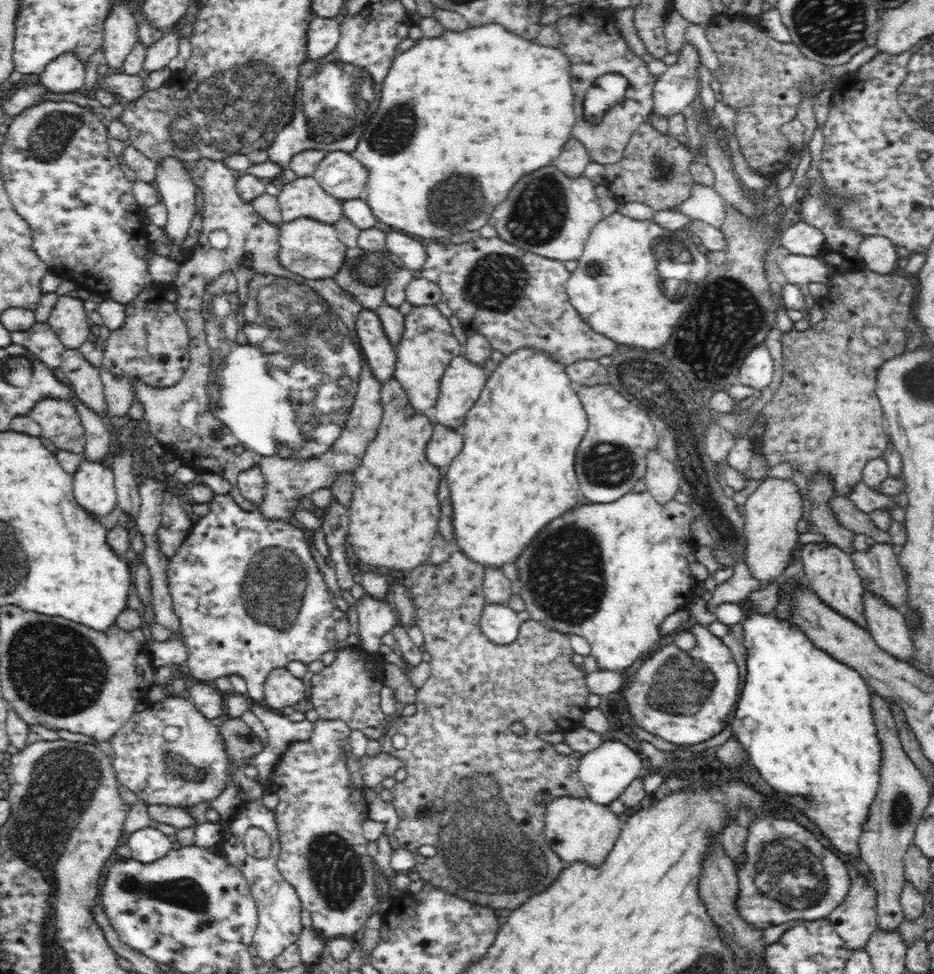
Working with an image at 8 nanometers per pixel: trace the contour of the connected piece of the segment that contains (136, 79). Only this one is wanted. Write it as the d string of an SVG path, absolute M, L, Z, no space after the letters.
M112 74L102 77L90 92L88 98L95 98L98 89L104 89L113 95L117 95L122 101L135 101L144 94L144 75L130 76L128 74Z

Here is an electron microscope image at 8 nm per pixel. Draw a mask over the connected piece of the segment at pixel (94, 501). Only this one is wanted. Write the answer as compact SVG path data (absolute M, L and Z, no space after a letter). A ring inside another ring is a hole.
M83 459L74 472L73 484L76 502L98 520L116 508L114 475L102 462Z

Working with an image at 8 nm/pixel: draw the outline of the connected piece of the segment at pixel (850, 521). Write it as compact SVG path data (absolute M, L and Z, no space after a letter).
M838 495L829 500L829 506L836 515L836 521L853 533L870 536L878 544L894 545L889 532L875 526L868 513L858 510L850 499Z

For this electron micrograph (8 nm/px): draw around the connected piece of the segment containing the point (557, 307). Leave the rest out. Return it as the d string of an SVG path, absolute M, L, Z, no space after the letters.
M480 237L475 241L468 241L465 244L452 244L446 242L445 244L429 244L425 246L427 250L427 258L425 264L421 268L422 277L428 281L432 281L438 284L440 291L442 292L442 301L448 305L453 316L460 319L460 325L462 329L468 334L470 331L479 332L488 339L490 346L493 349L500 350L504 356L520 350L520 348L537 348L537 350L545 350L555 356L555 360L564 364L566 367L569 364L575 363L579 360L598 360L601 356L608 356L612 354L612 351L618 346L617 342L610 340L607 336L598 334L588 323L584 322L582 317L578 315L578 312L570 304L568 295L566 295L565 285L569 280L571 274L566 270L566 267L561 261L551 260L543 258L542 256L527 252L524 249L517 248L512 244L506 243L500 237L484 238Z

